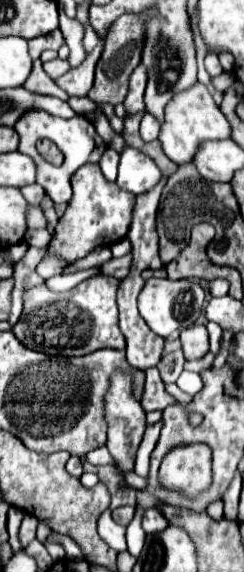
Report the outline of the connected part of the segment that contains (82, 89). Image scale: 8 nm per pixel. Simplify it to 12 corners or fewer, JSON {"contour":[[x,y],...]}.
{"contour":[[101,49],[87,55],[79,67],[57,83],[67,95],[85,97],[93,87]]}

